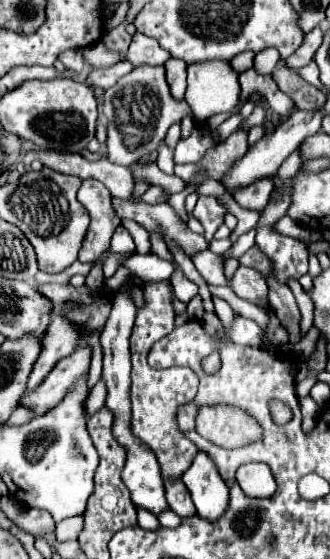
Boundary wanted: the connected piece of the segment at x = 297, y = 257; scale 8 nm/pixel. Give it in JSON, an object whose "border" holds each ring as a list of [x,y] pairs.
{"border":[[[286,180],[282,184],[284,194],[282,198],[270,198],[270,204],[264,208],[264,214],[258,222],[258,234],[256,234],[256,246],[270,256],[274,276],[282,280],[282,284],[288,284],[288,280],[298,280],[302,274],[308,272],[308,250],[302,242],[296,238],[282,236],[274,232],[270,226],[274,220],[280,218],[280,212],[286,212],[290,206],[290,186],[292,180]]]}

